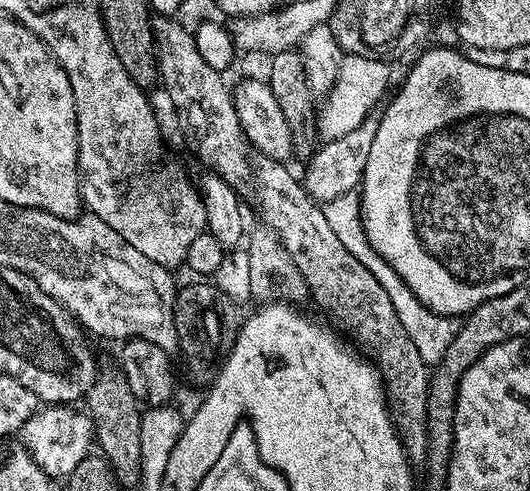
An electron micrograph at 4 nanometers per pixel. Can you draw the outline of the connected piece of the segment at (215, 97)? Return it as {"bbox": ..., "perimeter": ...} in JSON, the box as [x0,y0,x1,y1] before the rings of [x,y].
{"bbox":[153,17,431,464],"perimeter":[[[174,17],[153,20],[154,54],[158,60],[161,86],[166,86],[166,95],[178,114],[178,123],[191,149],[198,154],[200,162],[207,163],[210,166],[207,168],[219,175],[243,200],[251,199],[258,206],[261,222],[278,234],[280,241],[284,241],[284,249],[288,249],[292,261],[296,261],[296,269],[300,269],[310,287],[310,299],[318,302],[335,319],[333,322],[382,374],[390,418],[394,420],[394,430],[398,432],[406,456],[411,464],[425,464],[430,449],[426,418],[431,368],[426,366],[407,330],[400,325],[395,306],[383,286],[344,249],[328,225],[323,208],[306,192],[299,176],[297,179],[286,163],[255,153],[251,144],[246,142],[246,134],[236,117],[231,88],[226,88],[222,80],[225,79],[223,72],[212,69],[212,65],[204,61],[193,30],[185,31],[178,21]]]}

